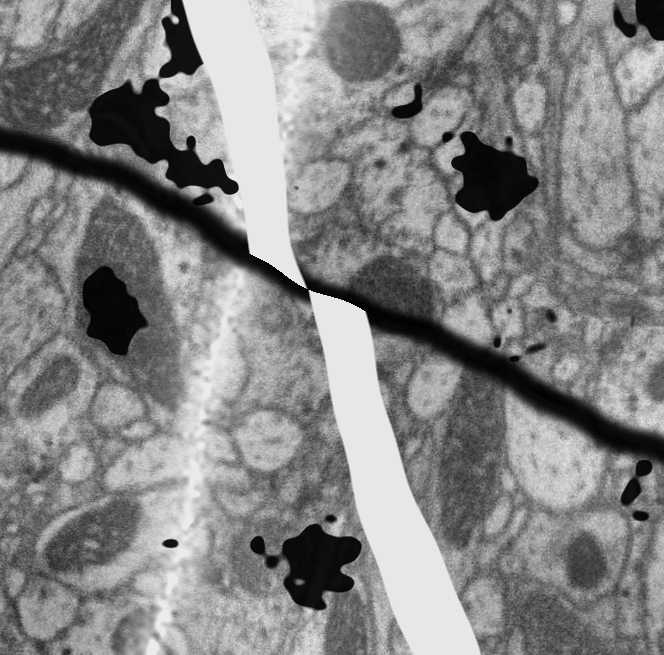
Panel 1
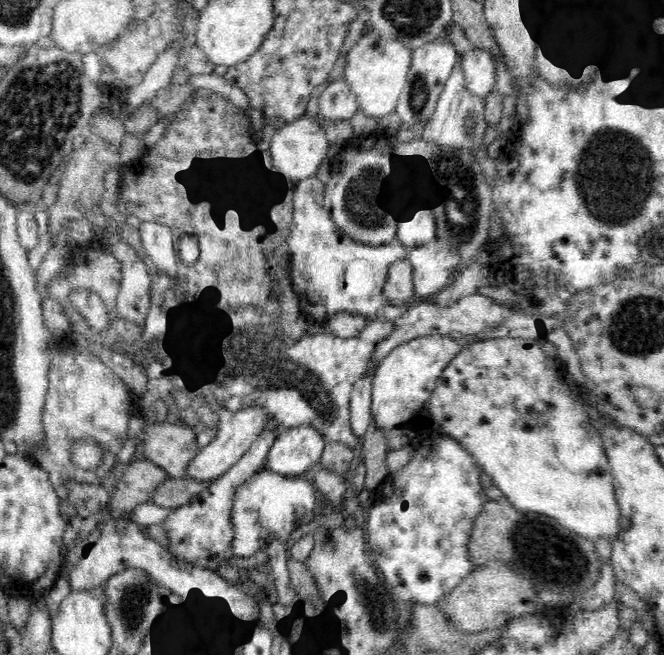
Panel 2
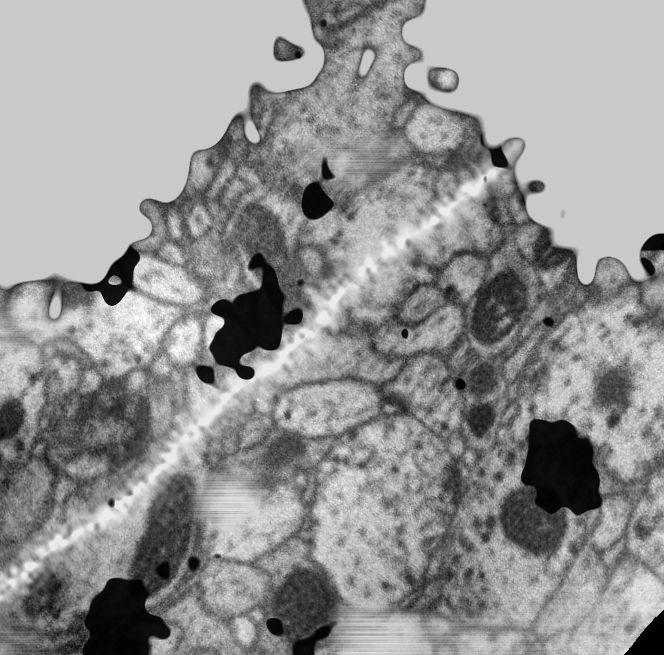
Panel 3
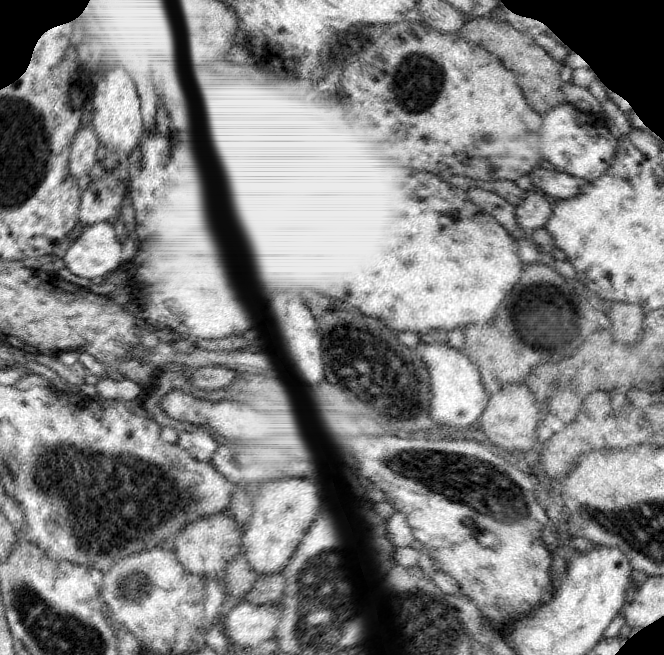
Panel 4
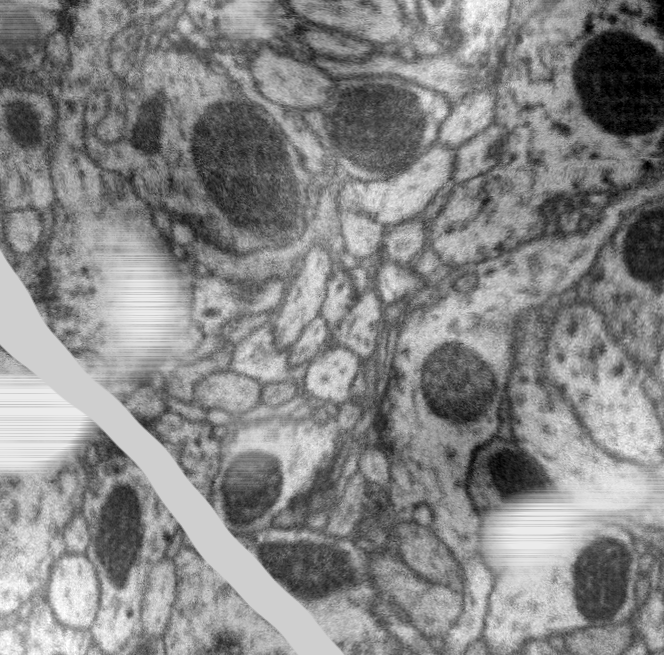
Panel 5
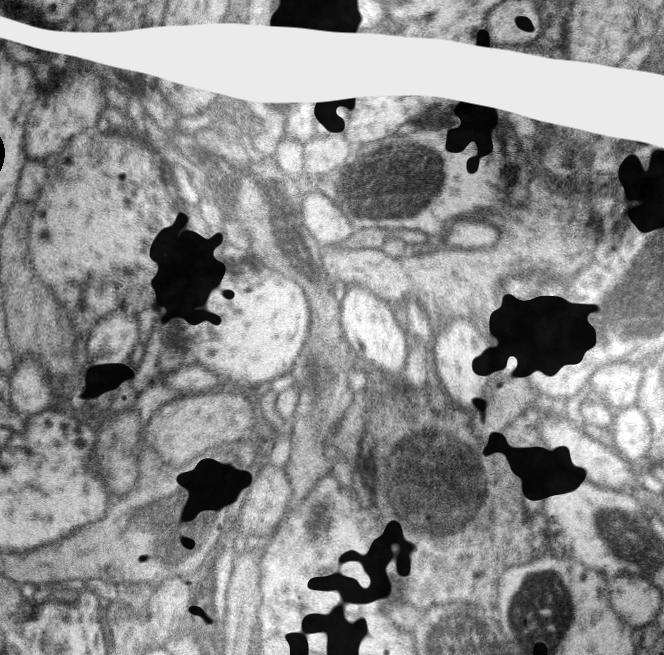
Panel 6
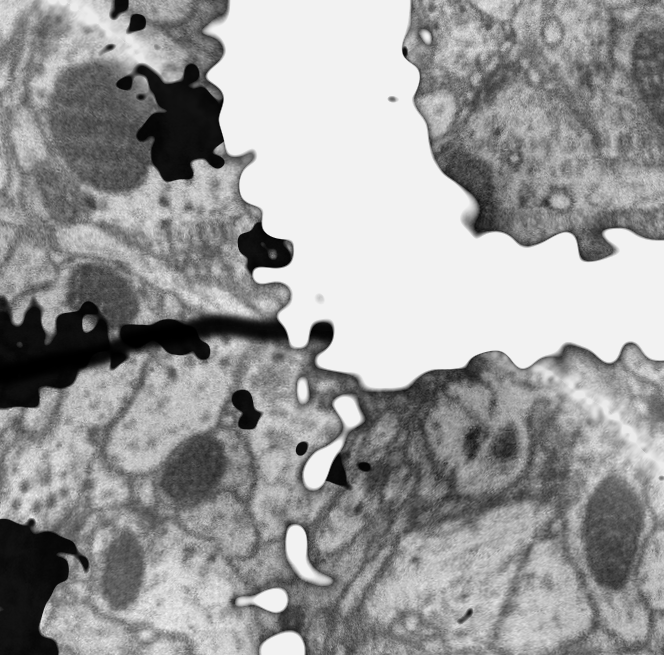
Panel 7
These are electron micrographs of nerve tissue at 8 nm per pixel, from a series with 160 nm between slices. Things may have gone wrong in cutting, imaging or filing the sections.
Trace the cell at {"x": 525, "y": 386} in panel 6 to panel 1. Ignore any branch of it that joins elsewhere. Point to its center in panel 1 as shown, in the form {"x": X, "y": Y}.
{"x": 238, "y": 506}

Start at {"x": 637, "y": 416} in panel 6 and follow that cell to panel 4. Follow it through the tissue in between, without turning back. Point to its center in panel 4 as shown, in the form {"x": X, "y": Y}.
{"x": 251, "y": 627}

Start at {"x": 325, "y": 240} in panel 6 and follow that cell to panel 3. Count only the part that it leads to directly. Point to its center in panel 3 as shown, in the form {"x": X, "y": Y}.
{"x": 440, "y": 330}

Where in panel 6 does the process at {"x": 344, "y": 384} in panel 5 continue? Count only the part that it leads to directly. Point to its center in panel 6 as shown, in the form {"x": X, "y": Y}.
{"x": 463, "y": 364}

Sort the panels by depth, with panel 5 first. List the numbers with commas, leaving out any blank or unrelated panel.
5, 7, 2, 3, 4, 1, 6

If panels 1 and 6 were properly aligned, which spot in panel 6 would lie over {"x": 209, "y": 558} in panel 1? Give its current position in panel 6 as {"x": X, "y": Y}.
{"x": 491, "y": 501}

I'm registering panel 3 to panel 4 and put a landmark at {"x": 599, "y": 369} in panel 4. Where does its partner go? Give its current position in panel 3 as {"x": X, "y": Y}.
{"x": 268, "y": 654}

